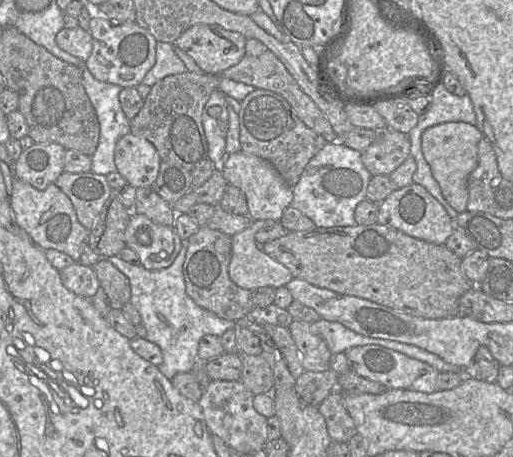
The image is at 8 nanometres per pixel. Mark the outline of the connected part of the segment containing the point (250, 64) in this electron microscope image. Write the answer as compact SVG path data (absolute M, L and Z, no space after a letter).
M248 38L246 40L243 58L236 65L226 69L220 77L226 77L237 82L252 85L255 88L265 89L280 94L286 99L296 115L307 127L321 135L327 142L338 141L337 134L334 132L330 122L321 110L301 89L283 62L259 40Z

